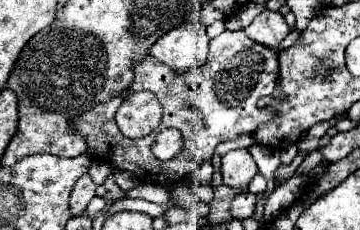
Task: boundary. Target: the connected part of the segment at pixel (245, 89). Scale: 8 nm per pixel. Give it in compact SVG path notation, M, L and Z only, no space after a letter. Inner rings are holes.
M225 30L209 44L207 62L201 68L187 70L183 74L175 74L163 62L153 56L145 56L141 62L133 66L135 78L133 84L119 96L111 98L109 102L97 104L89 112L81 114L73 128L85 136L89 152L93 158L111 162L119 170L133 172L141 182L151 184L175 184L185 178L191 178L193 172L207 160L211 160L215 148L221 142L235 140L241 134L251 134L259 126L259 108L255 106L259 98L273 94L279 76L277 52L273 48L261 46L245 36L243 30ZM149 90L157 96L163 106L163 120L153 130L153 134L145 138L125 138L115 124L117 108L121 106L123 98L131 92ZM163 128L177 128L183 134L183 148L181 152L169 160L161 162L151 154L151 142Z

